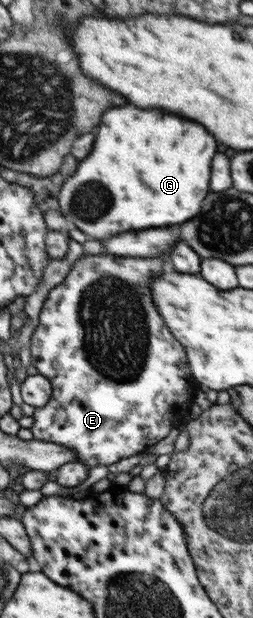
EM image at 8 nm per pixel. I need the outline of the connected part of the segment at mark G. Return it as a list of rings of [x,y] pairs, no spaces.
[[[111,108],[103,114],[103,126],[97,130],[95,154],[79,160],[75,172],[63,182],[57,193],[57,208],[77,229],[96,240],[129,230],[187,222],[199,212],[201,200],[209,192],[209,162],[215,152],[215,138],[197,122],[155,108]]]

